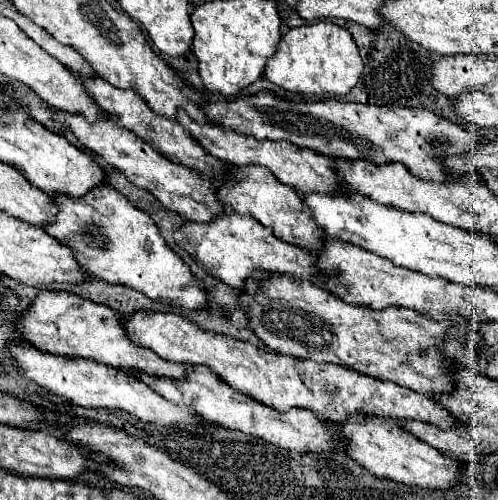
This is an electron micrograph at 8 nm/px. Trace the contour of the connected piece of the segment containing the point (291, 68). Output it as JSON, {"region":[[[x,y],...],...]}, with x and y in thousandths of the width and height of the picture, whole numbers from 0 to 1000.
{"region":[[[635,42],[582,58],[566,74],[558,102],[538,118],[530,138],[530,154],[538,162],[618,198],[663,198],[695,190],[719,166],[723,150],[727,114],[711,86],[711,74],[703,70],[703,62],[663,42]]]}

